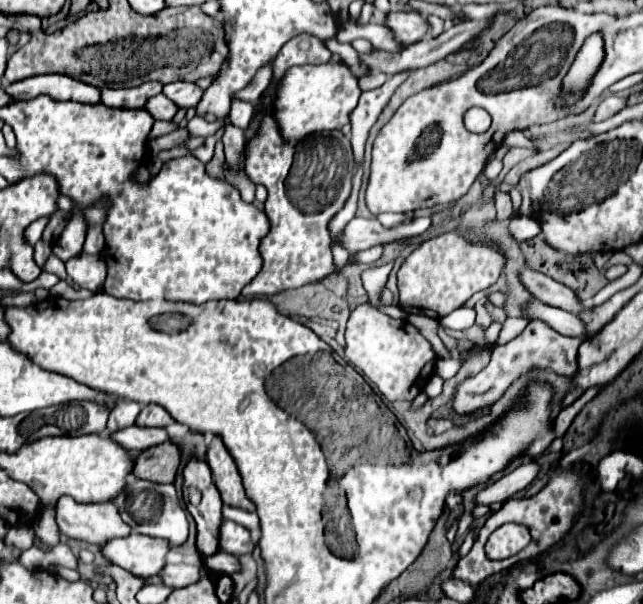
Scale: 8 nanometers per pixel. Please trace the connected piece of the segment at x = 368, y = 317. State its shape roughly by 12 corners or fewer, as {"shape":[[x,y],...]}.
{"shape":[[373,305],[347,321],[345,361],[386,401],[411,401],[437,355]]}

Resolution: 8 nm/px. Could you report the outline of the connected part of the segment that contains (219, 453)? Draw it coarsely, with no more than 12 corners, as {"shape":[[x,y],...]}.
{"shape":[[219,435],[207,463],[223,503],[255,511],[239,469]]}

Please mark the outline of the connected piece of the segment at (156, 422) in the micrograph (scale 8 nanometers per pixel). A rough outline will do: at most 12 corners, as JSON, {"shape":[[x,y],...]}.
{"shape":[[145,405],[137,425],[167,427],[173,417],[161,405]]}

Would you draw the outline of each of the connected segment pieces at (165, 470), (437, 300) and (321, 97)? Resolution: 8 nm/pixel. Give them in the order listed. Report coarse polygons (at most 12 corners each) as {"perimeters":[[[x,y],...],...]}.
{"perimeters":[[[161,443],[135,455],[133,475],[173,483],[179,449]],[[453,233],[399,269],[399,307],[441,319],[499,279],[505,259]],[[341,61],[291,67],[273,117],[291,145],[343,129],[361,95]]]}

